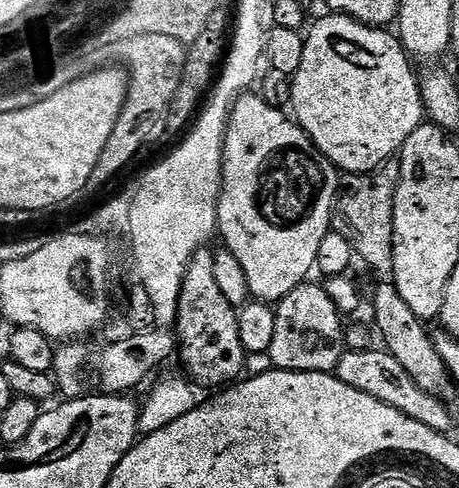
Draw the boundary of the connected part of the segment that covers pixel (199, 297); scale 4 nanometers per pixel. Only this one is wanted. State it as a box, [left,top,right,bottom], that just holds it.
[173,249,248,389]

